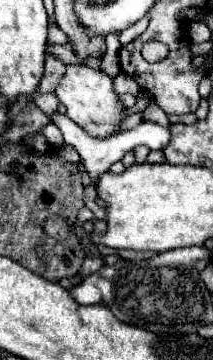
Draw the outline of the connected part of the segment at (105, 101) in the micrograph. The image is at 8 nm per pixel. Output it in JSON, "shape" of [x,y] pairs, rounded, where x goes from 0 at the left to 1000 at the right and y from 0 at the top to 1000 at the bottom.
{"shape":[[[324,178],[305,211],[277,228],[258,256],[268,256],[277,283],[315,300],[315,322],[437,383],[512,383],[512,378],[549,372],[577,333],[596,328],[587,294],[577,294],[559,261],[540,256],[531,222],[474,194],[437,194],[390,178],[371,178],[371,183]]]}

